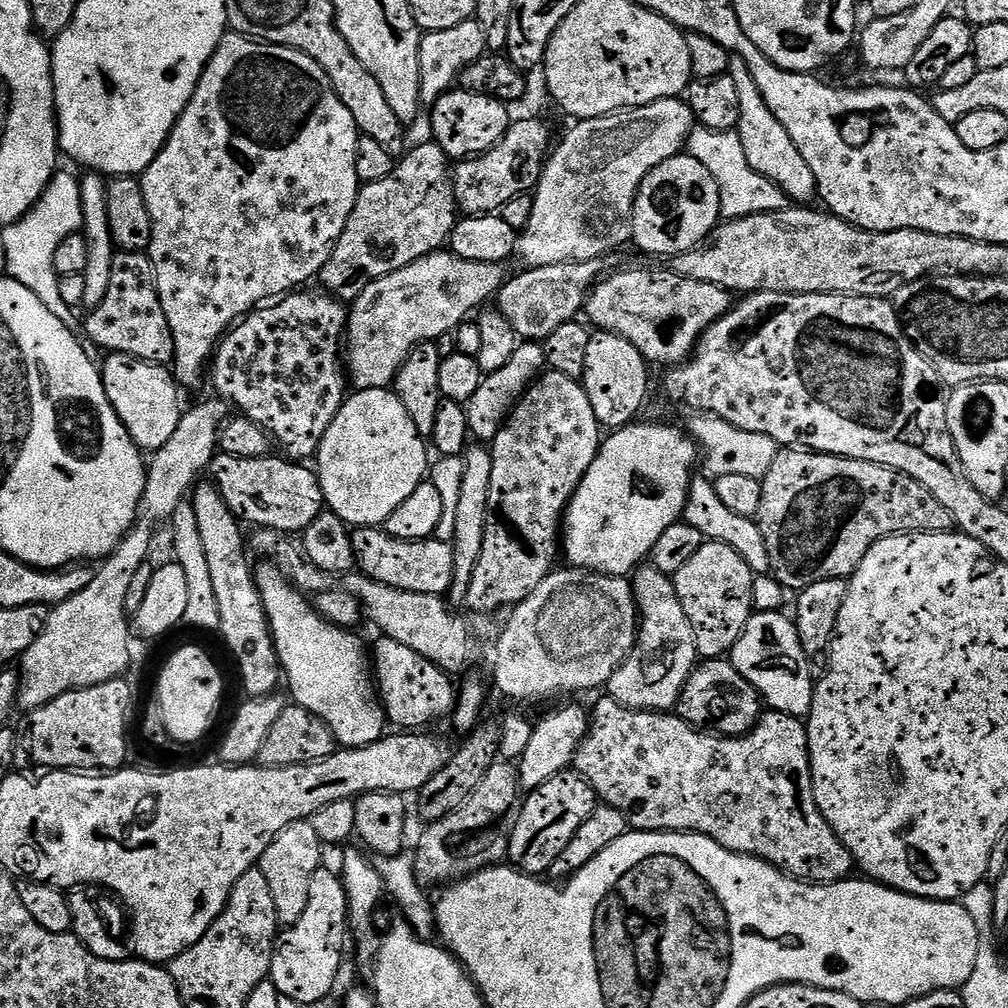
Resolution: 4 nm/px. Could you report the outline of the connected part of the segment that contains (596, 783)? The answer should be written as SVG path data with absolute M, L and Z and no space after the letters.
M611 698L603 699L597 702L596 709L594 707L591 709L588 732L576 750L574 768L580 775L588 779L590 786L603 803L622 810L622 814L628 819L629 829L637 832L695 832L697 836L705 836L718 842L718 846L722 846L726 850L737 852L743 856L758 856L788 876L813 884L836 884L853 875L854 861L850 850L846 850L846 846L842 846L838 834L834 834L834 830L826 822L826 818L822 818L822 810L818 810L818 802L814 798L812 767L808 753L808 730L801 717L768 710L761 715L760 720L752 727L747 736L721 736L714 732L695 728L693 724L686 723L684 719L672 712L643 712L640 708L622 706L617 700Z

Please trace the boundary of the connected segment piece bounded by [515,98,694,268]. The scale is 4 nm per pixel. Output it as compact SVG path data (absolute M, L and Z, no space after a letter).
M673 98L670 100L659 100L658 102L650 102L646 106L638 106L637 108L625 108L619 112L612 112L608 116L599 116L593 120L581 120L573 123L573 128L564 136L564 141L555 145L554 151L549 155L545 165L544 172L540 176L539 182L534 189L532 196L532 210L530 212L530 222L519 233L515 255L520 256L521 265L528 268L537 268L538 266L554 266L555 264L565 264L571 260L598 260L609 254L619 253L619 248L626 245L632 239L632 215L634 214L634 202L638 190L642 186L642 182L646 178L646 174L650 174L650 170L654 170L658 166L662 166L662 162L666 162L670 158L681 155L685 151L688 136L694 127L692 111L688 105L687 99Z

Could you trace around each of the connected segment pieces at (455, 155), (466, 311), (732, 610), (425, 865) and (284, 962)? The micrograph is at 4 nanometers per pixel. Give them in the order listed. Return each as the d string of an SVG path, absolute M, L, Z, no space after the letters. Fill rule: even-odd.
M453 90L442 94L431 105L431 139L453 161L459 162L474 156L480 156L490 150L506 134L510 123L509 105L503 104L495 96L483 96L463 90Z
M441 250L410 262L410 266L402 270L394 270L394 274L386 274L370 282L366 290L362 290L362 294L358 294L358 298L351 301L348 313L346 372L351 383L353 380L357 389L388 388L416 345L439 341L439 336L444 336L447 332L448 335L455 333L477 309L484 306L479 304L486 303L491 296L493 299L499 293L506 279L504 267L503 263L474 262L458 258L451 250Z
M705 542L698 550L698 554L693 554L682 565L682 570L678 570L672 577L672 584L676 587L678 594L678 602L682 602L682 610L692 627L697 657L706 660L719 660L727 657L738 642L738 638L742 638L742 634L746 630L746 622L754 611L752 606L753 575L750 566L746 566L746 562L742 562L742 558L731 546Z
M497 762L486 770L486 778L478 782L478 790L458 806L446 818L433 820L416 844L414 859L416 877L421 886L447 885L480 871L499 865L508 855L508 843L518 822L522 789L520 773L512 762ZM501 859L501 860L500 860ZM448 880L448 881L447 881Z
M321 866L310 878L310 899L306 902L306 911L298 922L287 925L277 935L272 948L272 971L270 979L282 996L294 998L302 1006L318 1002L318 998L333 995L336 979L340 976L340 963L344 960L344 939L350 932L348 915L348 895L344 881L328 869Z

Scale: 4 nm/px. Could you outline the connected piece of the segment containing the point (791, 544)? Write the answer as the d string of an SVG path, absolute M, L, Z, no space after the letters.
M788 446L777 451L774 466L770 466L770 470L764 475L760 485L762 486L762 506L758 506L758 514L754 519L762 530L762 538L766 538L766 551L770 553L770 562L772 563L771 575L776 577L776 581L785 590L792 590L792 588L799 590L823 580L851 578L858 570L862 558L866 558L870 546L874 546L874 542L887 536L898 536L902 532L951 532L954 528L950 510L946 510L946 506L942 506L942 502L938 502L938 498L934 498L934 494L930 494L930 490L926 490L926 486L922 486L922 482L910 478L910 474L874 462L851 460L845 456L827 456L824 452L810 452L795 446Z

